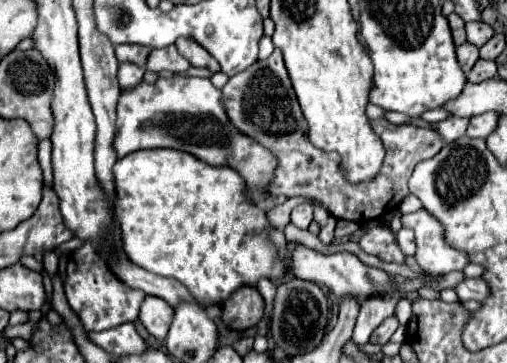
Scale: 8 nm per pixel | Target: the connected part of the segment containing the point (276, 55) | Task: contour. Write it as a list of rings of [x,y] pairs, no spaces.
[[[274,50],[270,58],[258,60],[236,76],[232,76],[222,88],[222,102],[226,106],[226,116],[238,128],[240,134],[254,138],[258,144],[266,146],[278,160],[274,178],[268,184],[268,192],[276,196],[310,196],[324,204],[324,208],[344,220],[354,220],[364,224],[368,220],[378,220],[384,214],[396,210],[396,206],[410,194],[408,180],[418,162],[436,156],[444,142],[440,134],[432,128],[422,126],[396,126],[388,120],[370,120],[372,130],[380,136],[386,156],[382,162],[382,170],[376,174],[374,182],[362,182],[362,186],[350,186],[346,178],[342,178],[340,156],[328,154],[316,148],[308,138],[308,124],[296,100],[294,88],[290,84],[282,52]]]

